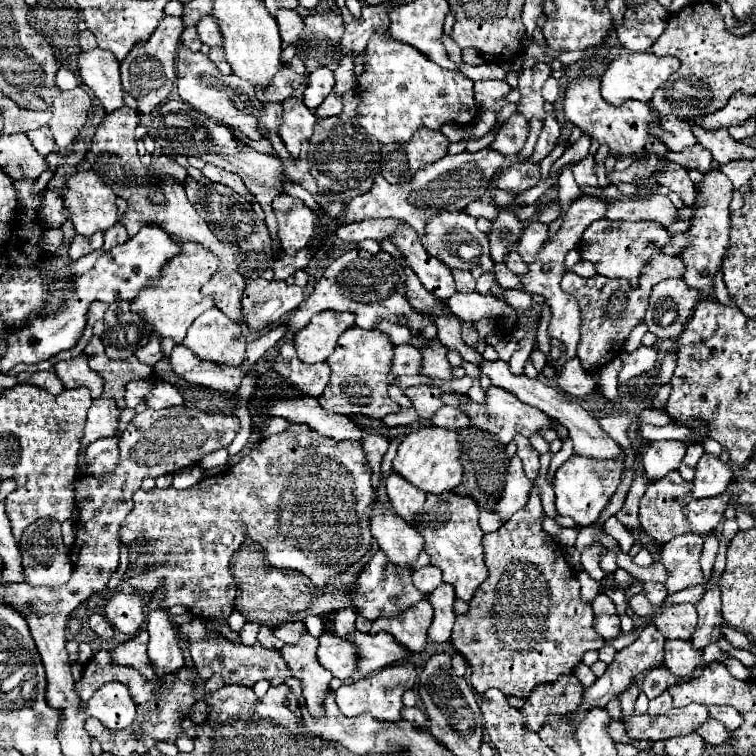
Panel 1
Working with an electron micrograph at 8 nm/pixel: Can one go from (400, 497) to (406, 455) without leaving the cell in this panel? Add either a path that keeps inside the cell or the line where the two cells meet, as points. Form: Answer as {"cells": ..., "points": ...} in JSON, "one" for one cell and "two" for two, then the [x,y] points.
{"cells":"two","points":[[392,471],[400,473],[403,478],[406,478],[413,486],[420,488],[426,494]]}

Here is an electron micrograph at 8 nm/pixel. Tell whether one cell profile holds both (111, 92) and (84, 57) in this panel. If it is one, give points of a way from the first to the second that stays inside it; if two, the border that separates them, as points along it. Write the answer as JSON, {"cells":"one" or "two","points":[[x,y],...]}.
{"cells":"one","points":[[97,76]]}

